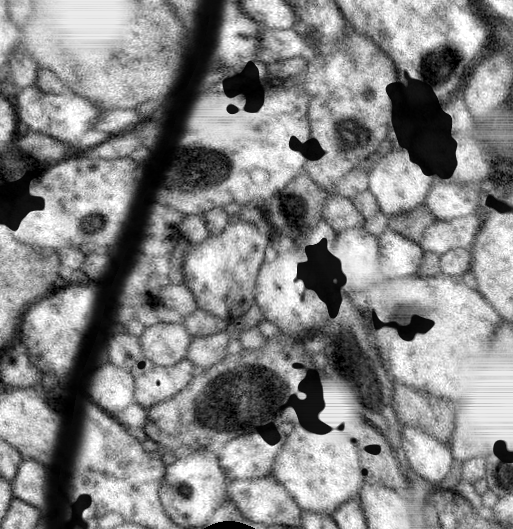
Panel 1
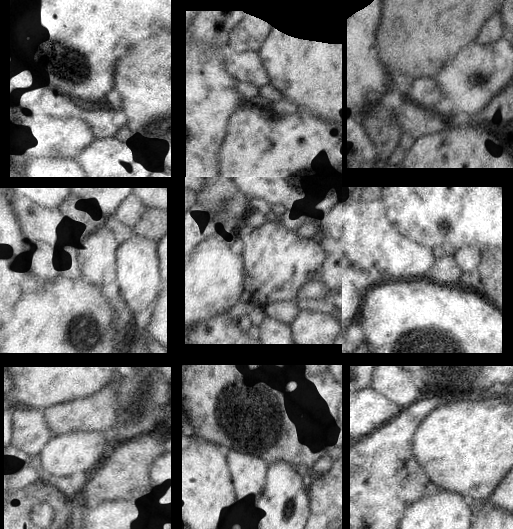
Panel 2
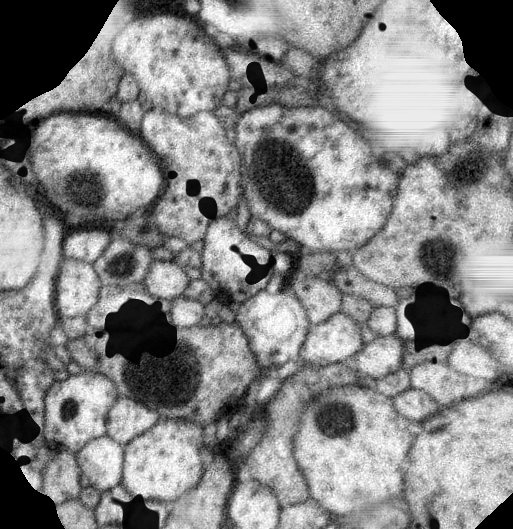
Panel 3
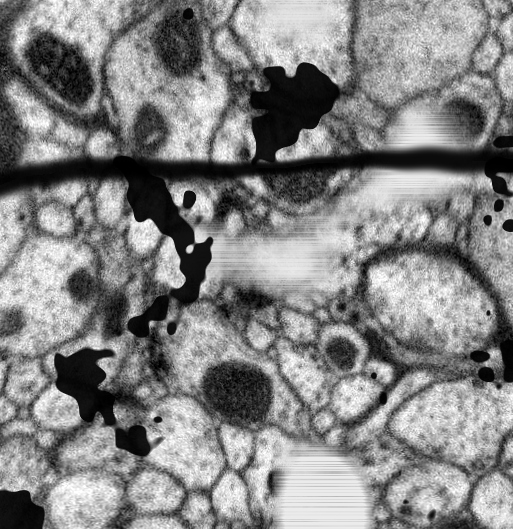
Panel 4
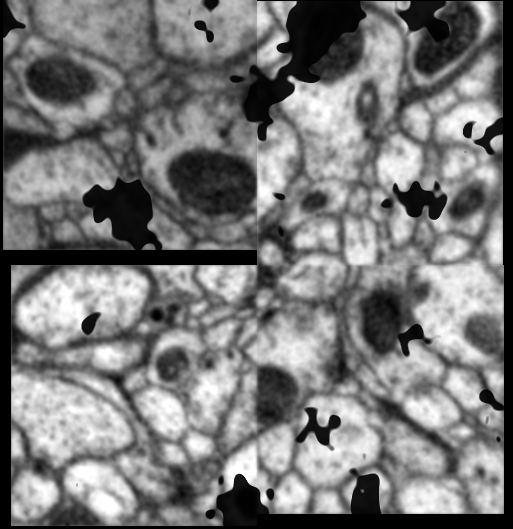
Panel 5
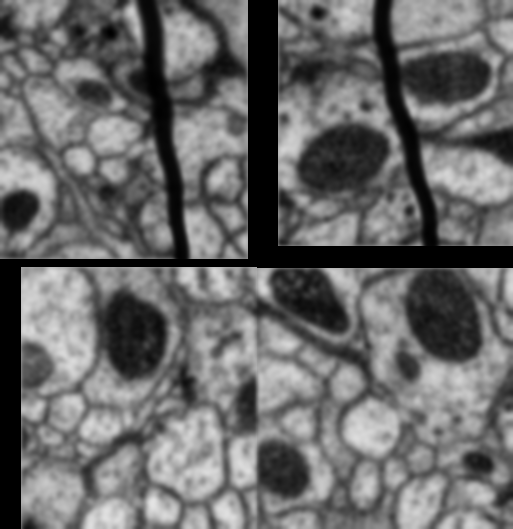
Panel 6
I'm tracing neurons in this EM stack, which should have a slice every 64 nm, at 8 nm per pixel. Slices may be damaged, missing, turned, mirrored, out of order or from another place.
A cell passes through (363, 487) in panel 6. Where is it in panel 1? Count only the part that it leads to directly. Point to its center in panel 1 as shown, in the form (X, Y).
(399, 253)

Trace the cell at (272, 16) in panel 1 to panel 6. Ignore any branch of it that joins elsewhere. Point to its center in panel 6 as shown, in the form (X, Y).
(486, 272)

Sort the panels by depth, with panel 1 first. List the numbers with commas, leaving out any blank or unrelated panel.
1, 2, 3, 4, 5, 6

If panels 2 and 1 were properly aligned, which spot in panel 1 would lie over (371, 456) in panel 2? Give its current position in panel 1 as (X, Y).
(97, 434)

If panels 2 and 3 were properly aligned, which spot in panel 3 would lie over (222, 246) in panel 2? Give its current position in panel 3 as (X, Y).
(282, 298)

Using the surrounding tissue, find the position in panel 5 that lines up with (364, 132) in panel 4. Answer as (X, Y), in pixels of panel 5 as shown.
(143, 99)

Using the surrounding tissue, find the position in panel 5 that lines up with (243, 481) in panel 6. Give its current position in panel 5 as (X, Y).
(280, 462)

